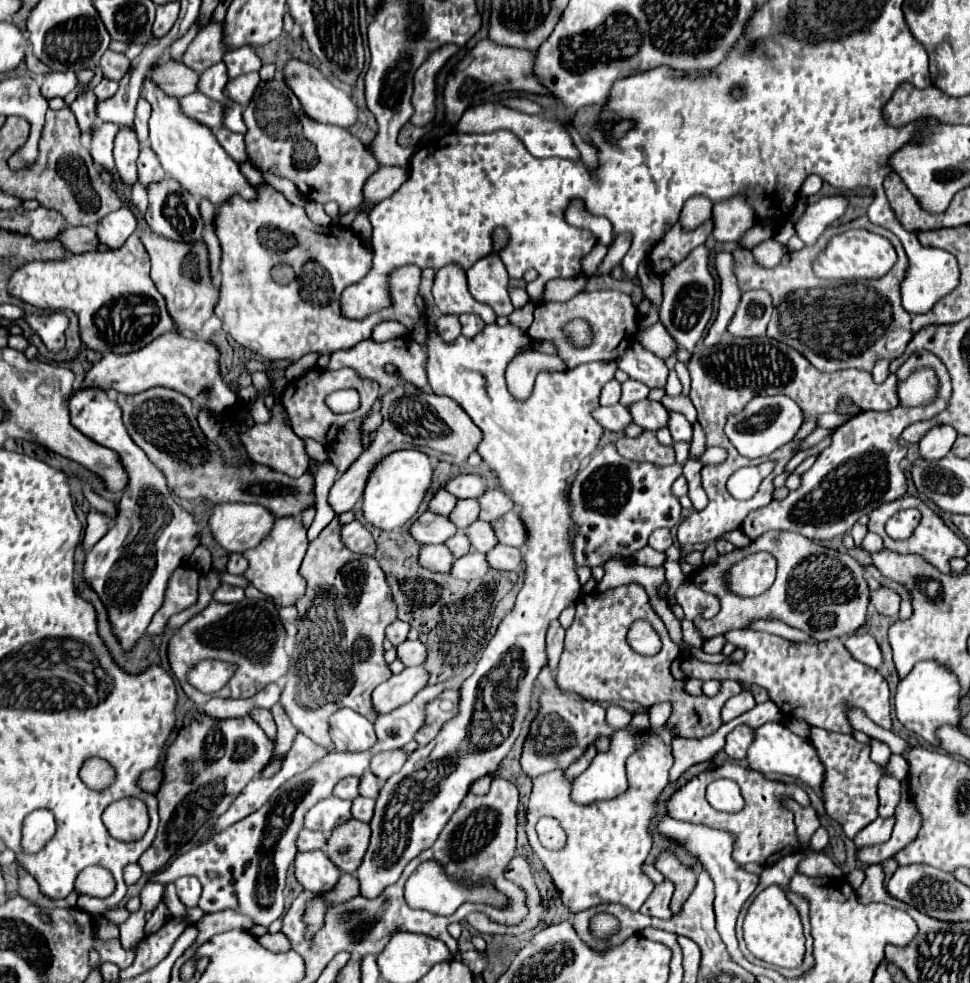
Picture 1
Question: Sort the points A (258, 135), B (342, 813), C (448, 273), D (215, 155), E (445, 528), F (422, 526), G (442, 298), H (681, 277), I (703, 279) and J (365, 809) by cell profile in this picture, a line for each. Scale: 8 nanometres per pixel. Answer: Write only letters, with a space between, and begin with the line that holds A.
A
B
C G
D
E F
H I
J

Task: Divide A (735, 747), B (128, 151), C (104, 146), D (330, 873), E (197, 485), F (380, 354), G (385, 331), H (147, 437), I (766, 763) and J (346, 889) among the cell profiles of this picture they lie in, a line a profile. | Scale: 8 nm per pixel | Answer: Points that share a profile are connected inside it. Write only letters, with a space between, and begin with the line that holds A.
A
B
C
D
E H
F
G
I
J

